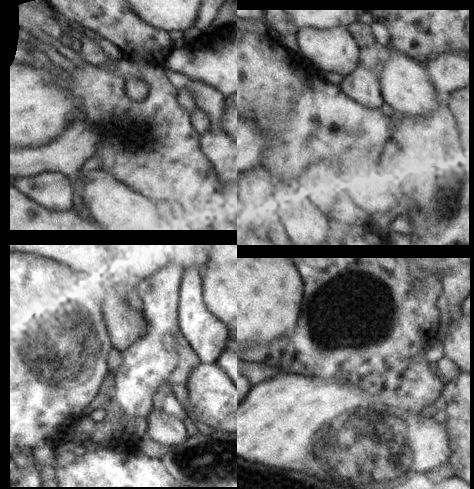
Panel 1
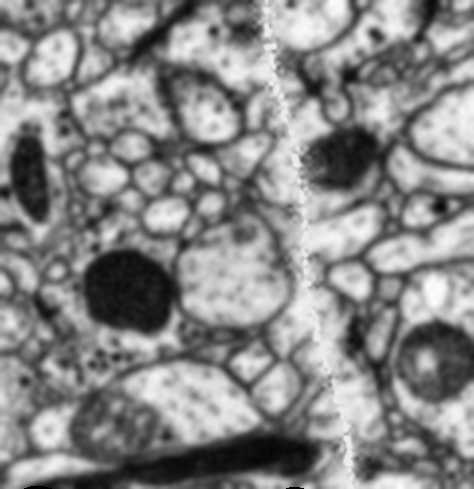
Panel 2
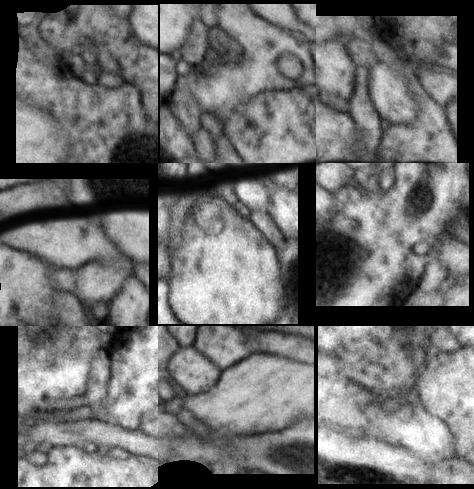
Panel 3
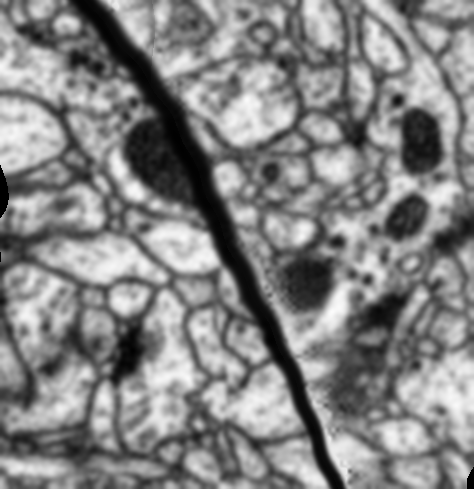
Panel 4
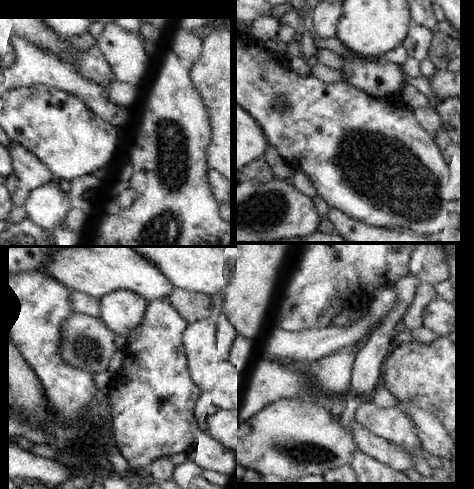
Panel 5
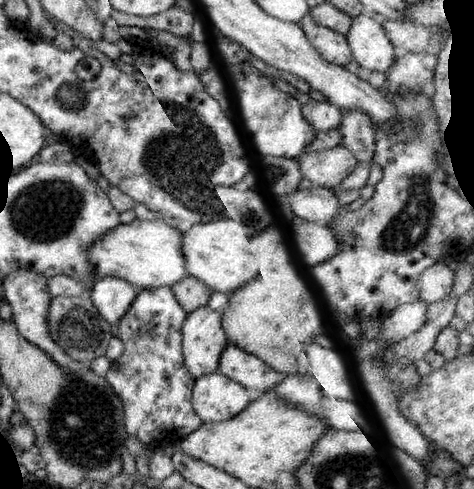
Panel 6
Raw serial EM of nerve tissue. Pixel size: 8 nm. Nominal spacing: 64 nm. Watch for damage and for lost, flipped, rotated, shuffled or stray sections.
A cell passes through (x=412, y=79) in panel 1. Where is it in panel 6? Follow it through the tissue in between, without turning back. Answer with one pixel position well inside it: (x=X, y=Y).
(x=372, y=49)

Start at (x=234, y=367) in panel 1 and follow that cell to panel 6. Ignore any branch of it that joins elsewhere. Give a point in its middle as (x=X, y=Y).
(x=237, y=364)

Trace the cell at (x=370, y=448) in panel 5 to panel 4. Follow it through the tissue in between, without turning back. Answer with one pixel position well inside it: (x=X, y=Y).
(x=423, y=475)

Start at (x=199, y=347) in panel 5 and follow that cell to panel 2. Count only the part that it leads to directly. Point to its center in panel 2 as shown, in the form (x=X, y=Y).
(x=285, y=332)

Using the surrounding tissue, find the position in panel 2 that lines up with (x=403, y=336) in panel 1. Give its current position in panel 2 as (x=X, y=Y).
(x=74, y=317)

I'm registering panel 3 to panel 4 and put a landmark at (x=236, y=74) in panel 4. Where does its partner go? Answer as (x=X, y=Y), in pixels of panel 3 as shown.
(x=268, y=108)

